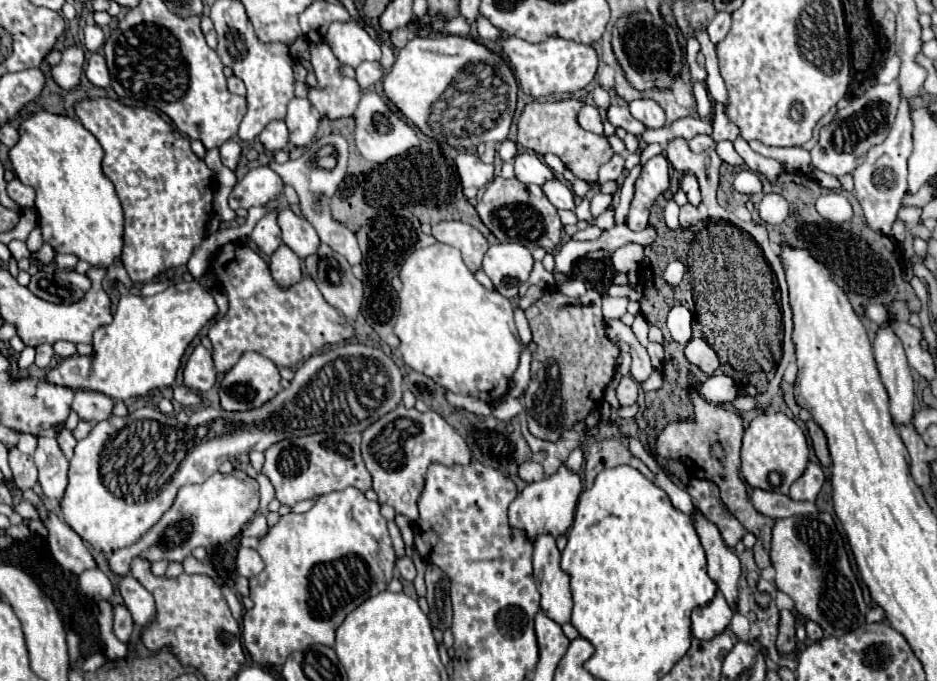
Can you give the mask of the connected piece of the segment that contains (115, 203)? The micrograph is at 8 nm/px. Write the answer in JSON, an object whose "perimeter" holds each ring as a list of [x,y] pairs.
{"perimeter":[[[45,109],[33,113],[19,125],[19,141],[9,149],[9,159],[17,177],[37,191],[35,209],[39,211],[39,227],[45,243],[49,243],[57,253],[73,253],[93,267],[109,267],[123,249],[123,209],[113,183],[101,169],[103,155],[105,153],[99,141],[95,141],[95,137],[81,125],[79,119],[57,115]]]}

